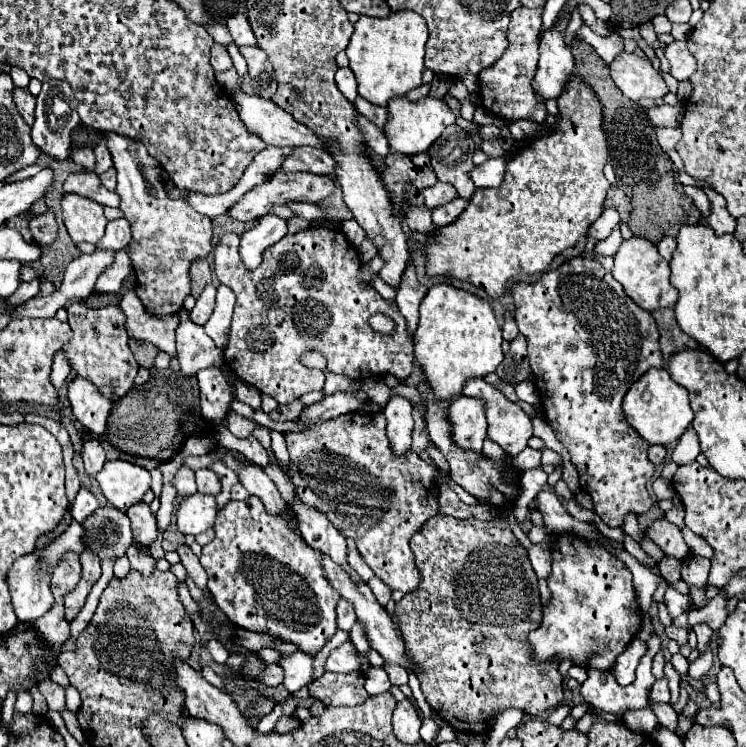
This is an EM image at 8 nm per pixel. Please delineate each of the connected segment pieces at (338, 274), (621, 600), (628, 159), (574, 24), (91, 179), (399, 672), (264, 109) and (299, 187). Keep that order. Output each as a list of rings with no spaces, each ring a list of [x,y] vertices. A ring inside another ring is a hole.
[[[311,226],[297,234],[287,234],[269,250],[265,250],[263,262],[257,270],[245,268],[237,254],[237,248],[237,234],[227,232],[221,236],[215,248],[215,272],[219,282],[229,286],[237,296],[225,360],[243,382],[253,384],[263,394],[273,396],[279,404],[289,404],[301,394],[321,390],[327,372],[341,374],[351,380],[383,378],[385,374],[393,374],[399,380],[405,380],[413,372],[413,338],[407,332],[407,320],[399,312],[395,302],[387,302],[371,284],[361,282],[361,262],[357,248],[345,238],[343,232],[335,232],[325,226]],[[377,312],[383,312],[395,320],[397,328],[393,334],[383,336],[379,332],[373,332],[367,320]],[[309,350],[325,356],[325,370],[309,368],[301,362],[303,354]]]
[[[573,532],[553,534],[551,558],[553,568],[547,576],[551,600],[543,606],[539,628],[529,632],[531,658],[535,662],[571,660],[585,670],[609,672],[643,624],[631,570],[599,540],[587,540]]]
[[[579,38],[573,40],[571,52],[575,56],[577,76],[595,92],[603,106],[603,132],[607,136],[607,146],[613,158],[617,186],[631,198],[633,204],[633,212],[629,218],[629,228],[633,230],[633,234],[657,244],[663,236],[677,236],[681,224],[699,224],[701,212],[683,192],[683,186],[677,180],[677,172],[673,170],[673,162],[661,150],[655,136],[655,126],[647,120],[647,112],[617,90],[615,82],[609,76],[605,60],[601,60],[587,42]]]
[[[579,8],[577,10],[573,10],[573,16],[571,16],[571,22],[569,22],[569,26],[567,26],[565,30],[565,43],[569,47],[569,38],[575,38],[575,34],[573,32],[577,32],[579,28],[583,26],[583,18],[581,18],[581,14],[579,14]]]
[[[73,172],[67,176],[63,184],[63,194],[79,194],[91,198],[103,206],[119,206],[119,196],[109,192],[101,182],[99,176],[93,172]]]
[[[385,662],[385,672],[389,674],[389,680],[391,680],[391,684],[395,684],[395,686],[401,686],[401,684],[405,684],[407,682],[407,672],[405,672],[405,668],[403,666],[391,666],[389,662]]]
[[[233,92],[233,104],[237,106],[239,118],[245,122],[249,132],[259,134],[269,146],[315,146],[319,148],[319,138],[301,122],[285,114],[275,102],[247,94]]]
[[[275,172],[271,178],[267,178],[261,186],[255,186],[251,192],[247,192],[235,206],[231,206],[229,214],[241,222],[255,220],[259,216],[265,216],[273,204],[285,204],[287,200],[299,200],[299,202],[321,202],[327,196],[331,196],[335,190],[335,180],[331,176],[317,176],[317,174],[285,174]]]

